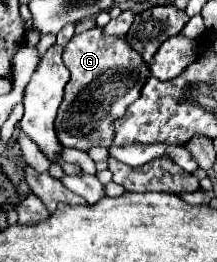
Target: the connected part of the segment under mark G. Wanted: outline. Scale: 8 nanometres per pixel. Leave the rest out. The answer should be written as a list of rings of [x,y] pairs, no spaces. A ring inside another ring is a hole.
[[[93,27],[75,35],[63,49],[63,63],[71,73],[65,97],[57,113],[55,131],[65,147],[89,151],[95,145],[109,147],[113,143],[113,121],[121,119],[127,107],[141,95],[149,79],[149,65],[127,43],[125,37],[107,37],[101,27]]]

